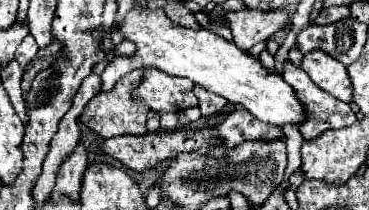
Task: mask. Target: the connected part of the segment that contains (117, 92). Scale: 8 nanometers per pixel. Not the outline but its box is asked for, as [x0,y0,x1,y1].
[79,71,149,139]

